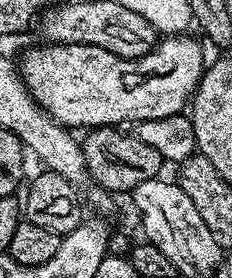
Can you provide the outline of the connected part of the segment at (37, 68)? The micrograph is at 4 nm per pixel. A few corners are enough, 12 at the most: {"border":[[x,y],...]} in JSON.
{"border":[[191,34],[118,57],[44,43],[18,57],[68,130],[180,115],[205,67]]}

